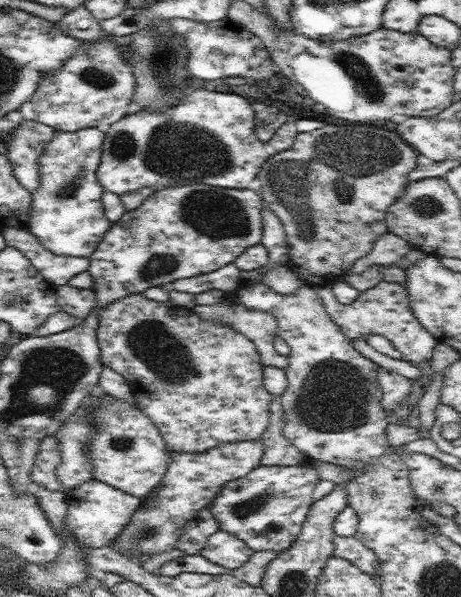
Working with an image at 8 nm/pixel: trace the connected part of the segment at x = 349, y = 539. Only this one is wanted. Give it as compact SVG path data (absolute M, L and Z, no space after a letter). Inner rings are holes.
M335 534L334 539L334 556L345 558L348 562L358 566L362 572L373 575L375 578L379 570L378 557L370 548L366 548L355 536L342 536Z

